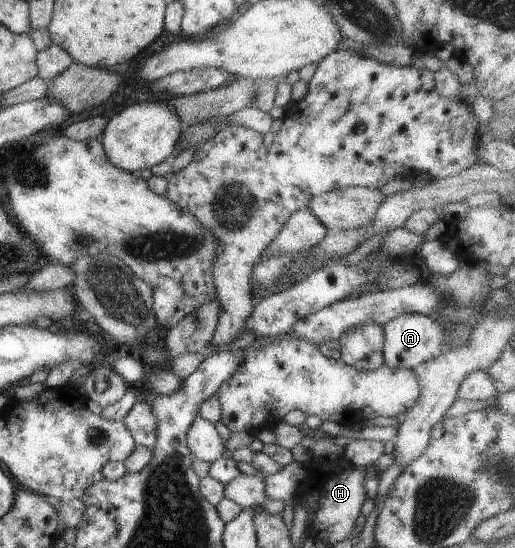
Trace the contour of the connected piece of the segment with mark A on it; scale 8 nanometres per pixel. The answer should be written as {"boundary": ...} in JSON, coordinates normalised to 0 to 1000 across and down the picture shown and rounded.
{"boundary":[[[781,571],[751,584],[742,593],[744,630],[742,650],[744,662],[753,672],[796,673],[808,672],[812,664],[819,664],[831,653],[847,653],[858,642],[874,642],[893,635],[897,628],[905,628],[905,620],[917,609],[915,595],[885,595],[882,602],[874,602],[870,609],[862,606],[862,595],[854,584],[843,584],[835,575],[816,571]]]}

